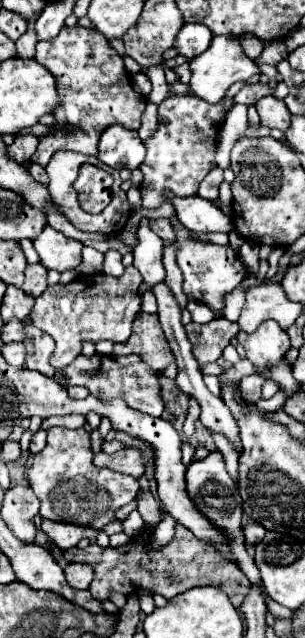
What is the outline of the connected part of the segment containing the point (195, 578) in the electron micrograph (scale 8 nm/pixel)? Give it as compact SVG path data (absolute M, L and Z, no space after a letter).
M178 525L174 539L160 551L152 551L152 547L144 543L142 537L134 537L128 545L118 549L112 549L112 547L102 549L100 545L88 545L86 549L80 549L80 547L66 549L62 551L62 555L68 563L78 561L78 563L92 565L94 581L88 591L98 601L108 599L108 593L112 591L128 595L130 591L136 591L136 589L148 589L152 593L164 595L166 599L172 599L174 595L184 593L192 587L210 585L210 587L220 587L230 597L232 605L240 607L242 595L246 595L250 589L250 581L238 569L236 563L232 563L230 559L224 559L214 545L200 541L192 531L188 531L182 525Z

